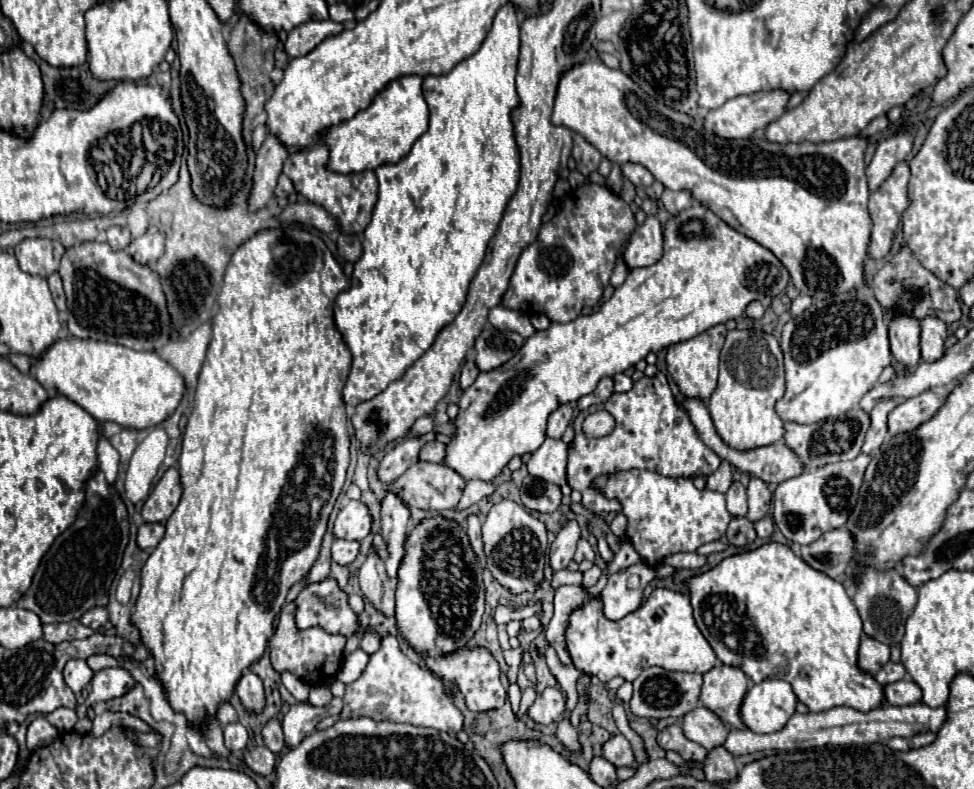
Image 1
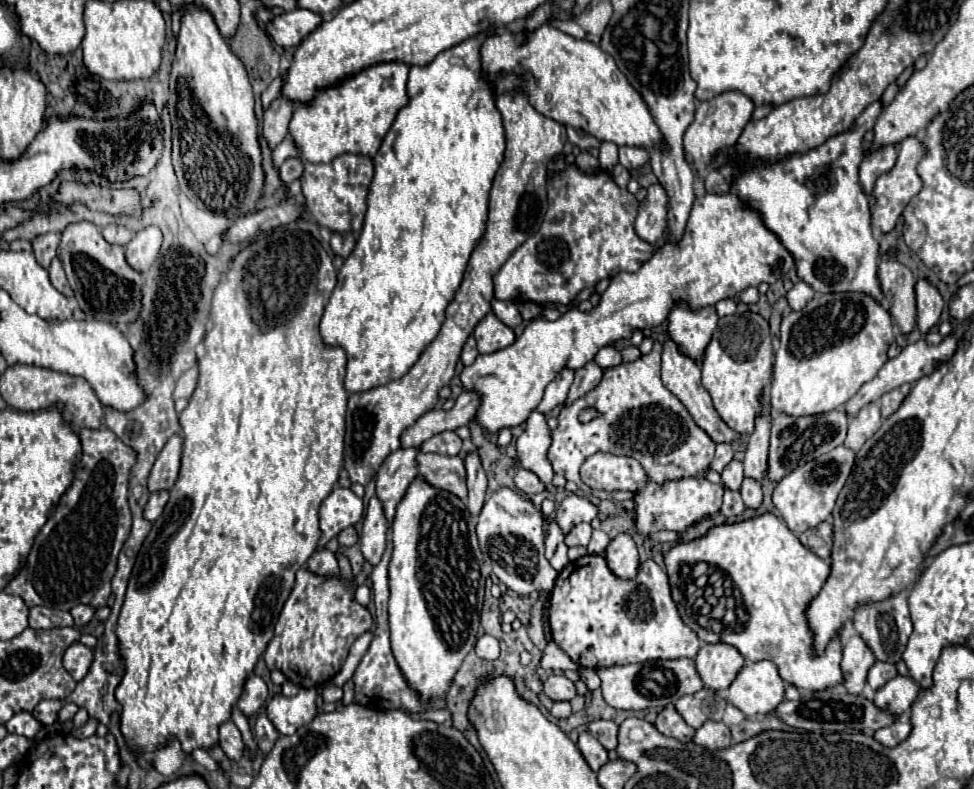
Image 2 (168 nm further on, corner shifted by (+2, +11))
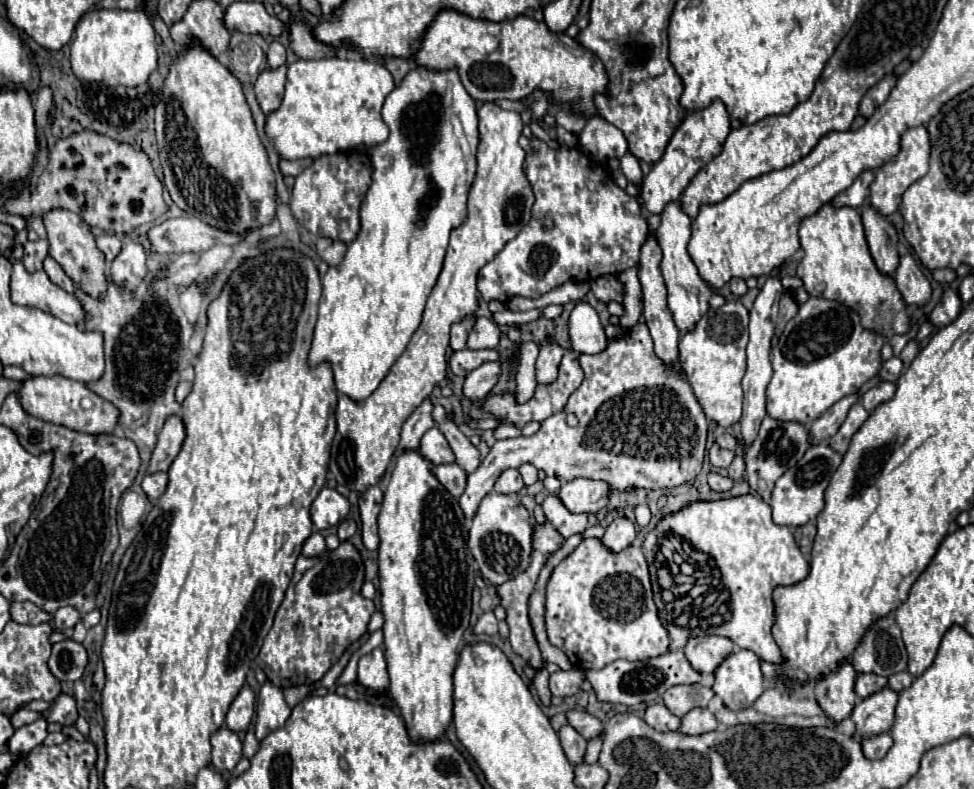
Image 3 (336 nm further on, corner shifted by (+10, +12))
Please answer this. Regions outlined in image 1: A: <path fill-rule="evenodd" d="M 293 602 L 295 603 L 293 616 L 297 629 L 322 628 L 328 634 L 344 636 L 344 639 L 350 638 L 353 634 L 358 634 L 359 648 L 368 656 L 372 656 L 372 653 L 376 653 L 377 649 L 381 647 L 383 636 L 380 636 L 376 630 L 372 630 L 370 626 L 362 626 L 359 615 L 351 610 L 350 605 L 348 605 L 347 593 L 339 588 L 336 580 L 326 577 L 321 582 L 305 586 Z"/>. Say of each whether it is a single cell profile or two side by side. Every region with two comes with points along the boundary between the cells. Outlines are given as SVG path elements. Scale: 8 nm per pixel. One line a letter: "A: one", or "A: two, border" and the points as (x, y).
A: one

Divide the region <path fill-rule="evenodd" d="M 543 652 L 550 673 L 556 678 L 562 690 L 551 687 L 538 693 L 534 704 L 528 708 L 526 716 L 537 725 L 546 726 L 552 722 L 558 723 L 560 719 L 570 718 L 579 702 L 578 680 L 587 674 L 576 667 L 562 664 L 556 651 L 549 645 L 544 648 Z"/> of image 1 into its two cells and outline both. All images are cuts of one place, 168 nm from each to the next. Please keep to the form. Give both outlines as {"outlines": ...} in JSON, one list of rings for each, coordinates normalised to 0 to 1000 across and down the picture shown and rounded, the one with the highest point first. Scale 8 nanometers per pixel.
{"outlines":[[[[564,817],[559,821],[557,826],[565,853],[571,859],[577,873],[576,876],[581,882],[578,911],[584,911],[594,890],[594,875],[592,875],[593,862],[599,859],[599,857],[603,857],[603,854],[600,854],[600,852],[591,845],[577,842],[575,835],[573,835],[571,825]]],[[[571,871],[560,872],[542,897],[541,909],[551,919],[564,919],[578,911],[580,886],[578,876]]]]}

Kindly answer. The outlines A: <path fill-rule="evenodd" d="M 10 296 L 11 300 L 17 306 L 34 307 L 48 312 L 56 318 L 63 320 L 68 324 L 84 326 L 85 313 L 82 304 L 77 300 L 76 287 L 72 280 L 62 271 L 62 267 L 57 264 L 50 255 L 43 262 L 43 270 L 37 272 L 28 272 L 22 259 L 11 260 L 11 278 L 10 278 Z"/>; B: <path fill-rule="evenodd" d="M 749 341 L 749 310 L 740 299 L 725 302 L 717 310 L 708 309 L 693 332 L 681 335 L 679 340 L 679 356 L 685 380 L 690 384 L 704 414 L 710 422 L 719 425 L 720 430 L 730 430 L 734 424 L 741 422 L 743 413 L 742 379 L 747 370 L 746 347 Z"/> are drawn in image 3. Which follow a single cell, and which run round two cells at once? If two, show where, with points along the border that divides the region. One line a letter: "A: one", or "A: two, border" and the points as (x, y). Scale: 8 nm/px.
A: two, border (43, 269), (53, 283), (65, 291), (73, 293)
B: one

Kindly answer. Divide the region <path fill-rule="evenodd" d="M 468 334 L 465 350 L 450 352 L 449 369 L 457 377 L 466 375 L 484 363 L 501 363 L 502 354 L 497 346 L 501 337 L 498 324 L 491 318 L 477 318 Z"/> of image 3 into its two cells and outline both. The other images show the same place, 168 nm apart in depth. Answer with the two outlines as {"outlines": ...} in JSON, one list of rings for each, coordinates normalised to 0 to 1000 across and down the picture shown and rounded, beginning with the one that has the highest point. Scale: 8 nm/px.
{"outlines":[[[[490,403],[480,423],[479,440],[483,444],[510,442],[514,427],[511,411],[504,403]]],[[[480,440],[474,445],[462,446],[460,455],[461,468],[469,478],[478,478],[497,460],[514,460],[516,456],[511,442],[483,444]]]]}

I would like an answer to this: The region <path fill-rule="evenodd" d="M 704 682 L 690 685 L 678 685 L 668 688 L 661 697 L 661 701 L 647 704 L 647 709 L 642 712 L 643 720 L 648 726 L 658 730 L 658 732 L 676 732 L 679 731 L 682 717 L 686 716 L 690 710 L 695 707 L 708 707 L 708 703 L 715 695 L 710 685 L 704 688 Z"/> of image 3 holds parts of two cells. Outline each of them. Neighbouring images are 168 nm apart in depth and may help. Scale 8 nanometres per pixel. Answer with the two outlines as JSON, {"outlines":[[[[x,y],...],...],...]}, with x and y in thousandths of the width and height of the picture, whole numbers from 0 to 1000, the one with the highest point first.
{"outlines":[[[[720,864],[686,872],[679,883],[679,890],[688,900],[689,905],[700,911],[714,896],[727,896],[734,877],[729,868],[726,868],[725,872],[723,868],[723,864]]],[[[679,888],[664,892],[658,906],[663,918],[676,928],[694,928],[698,924],[699,911],[689,905]]]]}

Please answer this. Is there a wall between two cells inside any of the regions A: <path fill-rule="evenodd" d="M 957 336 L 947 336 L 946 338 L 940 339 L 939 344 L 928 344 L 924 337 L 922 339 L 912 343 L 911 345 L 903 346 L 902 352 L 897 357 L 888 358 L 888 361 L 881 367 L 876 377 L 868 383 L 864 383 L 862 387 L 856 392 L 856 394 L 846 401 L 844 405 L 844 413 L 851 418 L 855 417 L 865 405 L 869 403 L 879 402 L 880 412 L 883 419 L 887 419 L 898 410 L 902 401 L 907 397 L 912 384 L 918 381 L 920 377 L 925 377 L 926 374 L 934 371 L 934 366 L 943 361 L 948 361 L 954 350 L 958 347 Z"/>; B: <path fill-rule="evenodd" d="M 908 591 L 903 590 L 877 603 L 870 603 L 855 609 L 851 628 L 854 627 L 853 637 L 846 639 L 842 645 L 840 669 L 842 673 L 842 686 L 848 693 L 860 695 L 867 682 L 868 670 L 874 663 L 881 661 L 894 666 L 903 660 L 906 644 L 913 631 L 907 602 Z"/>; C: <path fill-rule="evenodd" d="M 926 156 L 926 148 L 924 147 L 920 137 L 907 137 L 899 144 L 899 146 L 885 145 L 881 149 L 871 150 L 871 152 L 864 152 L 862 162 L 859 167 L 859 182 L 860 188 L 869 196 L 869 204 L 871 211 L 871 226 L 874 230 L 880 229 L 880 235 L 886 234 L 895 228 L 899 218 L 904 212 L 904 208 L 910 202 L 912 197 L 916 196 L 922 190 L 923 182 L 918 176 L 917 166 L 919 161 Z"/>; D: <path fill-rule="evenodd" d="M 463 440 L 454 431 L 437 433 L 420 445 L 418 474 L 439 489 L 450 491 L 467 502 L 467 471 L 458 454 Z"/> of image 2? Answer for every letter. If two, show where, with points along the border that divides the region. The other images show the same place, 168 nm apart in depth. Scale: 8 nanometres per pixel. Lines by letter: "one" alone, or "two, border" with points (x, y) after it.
A: two, border (911, 384), (903, 382), (895, 388), (891, 388), (879, 401)
B: two, border (854, 633), (862, 639), (877, 660)
C: two, border (897, 146), (894, 164), (874, 182), (869, 195)
D: two, border (420, 452), (437, 452), (448, 456), (457, 455)

